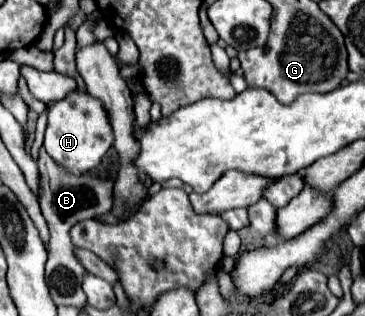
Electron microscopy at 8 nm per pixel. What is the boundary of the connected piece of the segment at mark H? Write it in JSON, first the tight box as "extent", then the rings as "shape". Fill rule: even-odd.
{"extent":[44,90,114,174],"shape":[[[72,90],[66,98],[50,104],[44,148],[54,158],[56,164],[68,168],[70,172],[80,172],[80,174],[90,172],[102,162],[112,142],[114,134],[112,134],[112,124],[108,120],[108,112],[104,104],[98,98],[88,96],[86,90],[84,92]]]}

